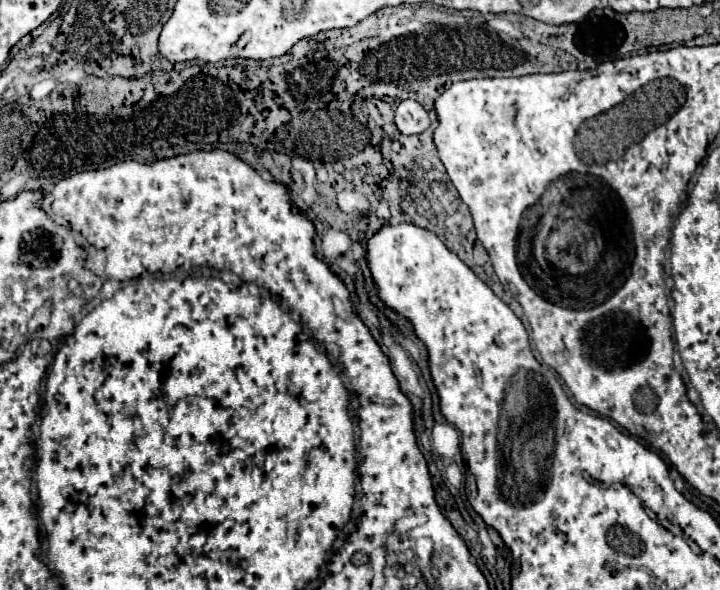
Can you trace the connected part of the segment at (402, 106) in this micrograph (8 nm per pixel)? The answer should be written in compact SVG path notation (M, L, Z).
M402 100L396 108L394 124L400 134L412 136L412 134L424 132L430 126L430 120L424 108L416 100Z

